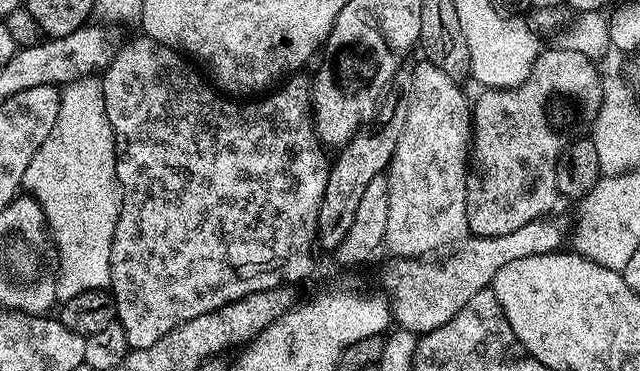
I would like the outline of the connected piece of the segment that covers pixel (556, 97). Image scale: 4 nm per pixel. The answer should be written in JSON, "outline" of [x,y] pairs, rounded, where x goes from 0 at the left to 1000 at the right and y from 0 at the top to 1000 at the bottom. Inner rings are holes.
{"outline":[[[880,124],[870,129],[855,127],[841,143],[828,194],[816,218],[802,235],[767,237],[761,235],[753,243],[738,280],[738,396],[734,402],[734,426],[728,456],[728,574],[731,577],[731,609],[734,612],[734,636],[786,636],[800,631],[800,620],[813,620],[833,593],[848,590],[853,571],[864,555],[870,539],[875,539],[872,493],[869,491],[869,447],[872,445],[873,418],[881,396],[881,375],[872,353],[877,350],[878,334],[913,334],[922,340],[939,291],[941,213],[934,199],[936,175],[930,164],[920,162],[913,146],[902,143],[900,135],[888,132]]]}

